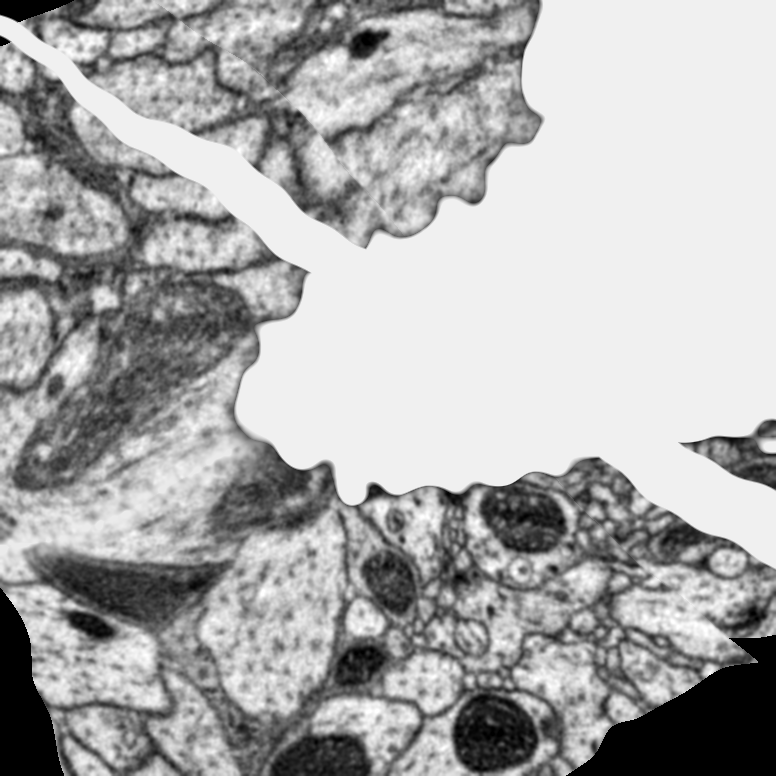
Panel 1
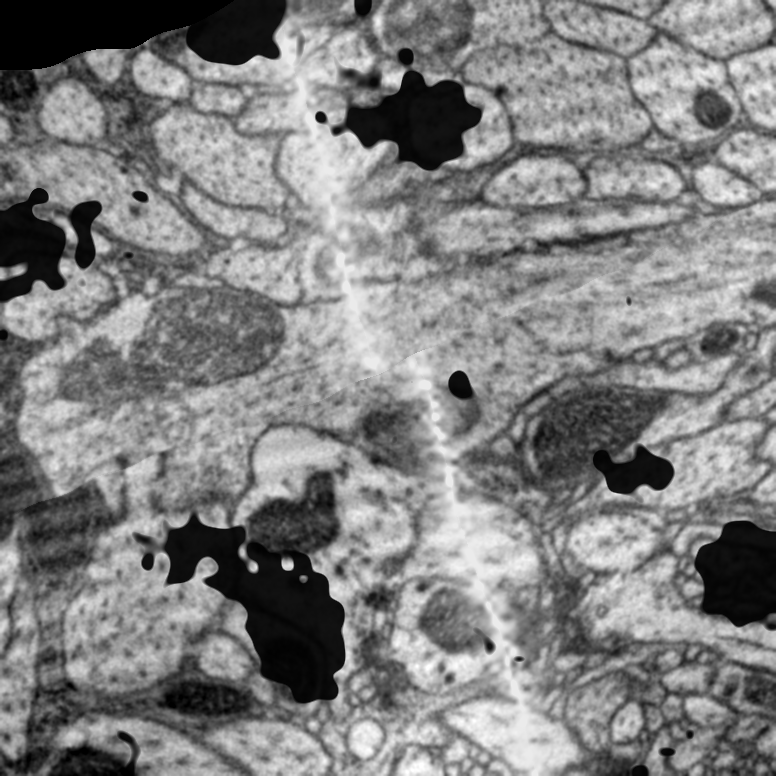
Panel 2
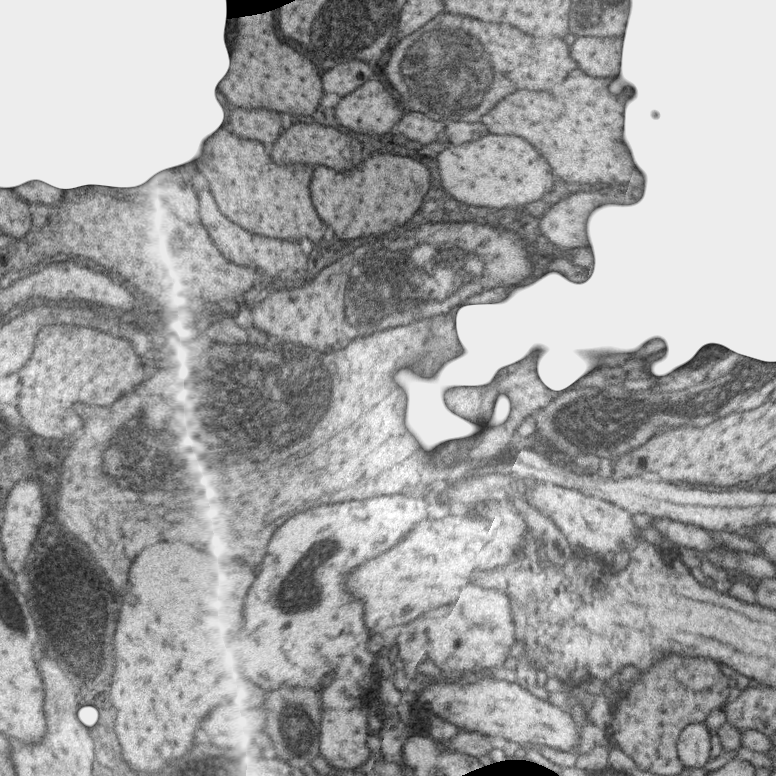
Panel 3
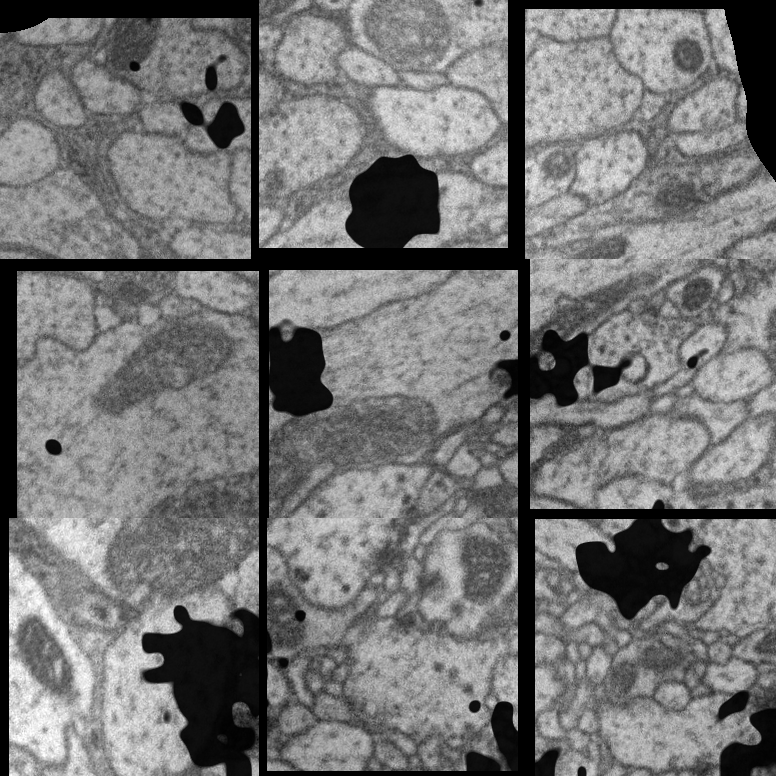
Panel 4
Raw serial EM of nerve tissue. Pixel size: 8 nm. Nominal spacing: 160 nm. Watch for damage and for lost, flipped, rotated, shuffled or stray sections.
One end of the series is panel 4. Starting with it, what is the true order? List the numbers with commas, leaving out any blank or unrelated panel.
4, 1, 2, 3

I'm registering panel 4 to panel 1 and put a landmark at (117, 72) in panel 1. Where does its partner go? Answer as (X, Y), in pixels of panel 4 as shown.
(154, 138)

